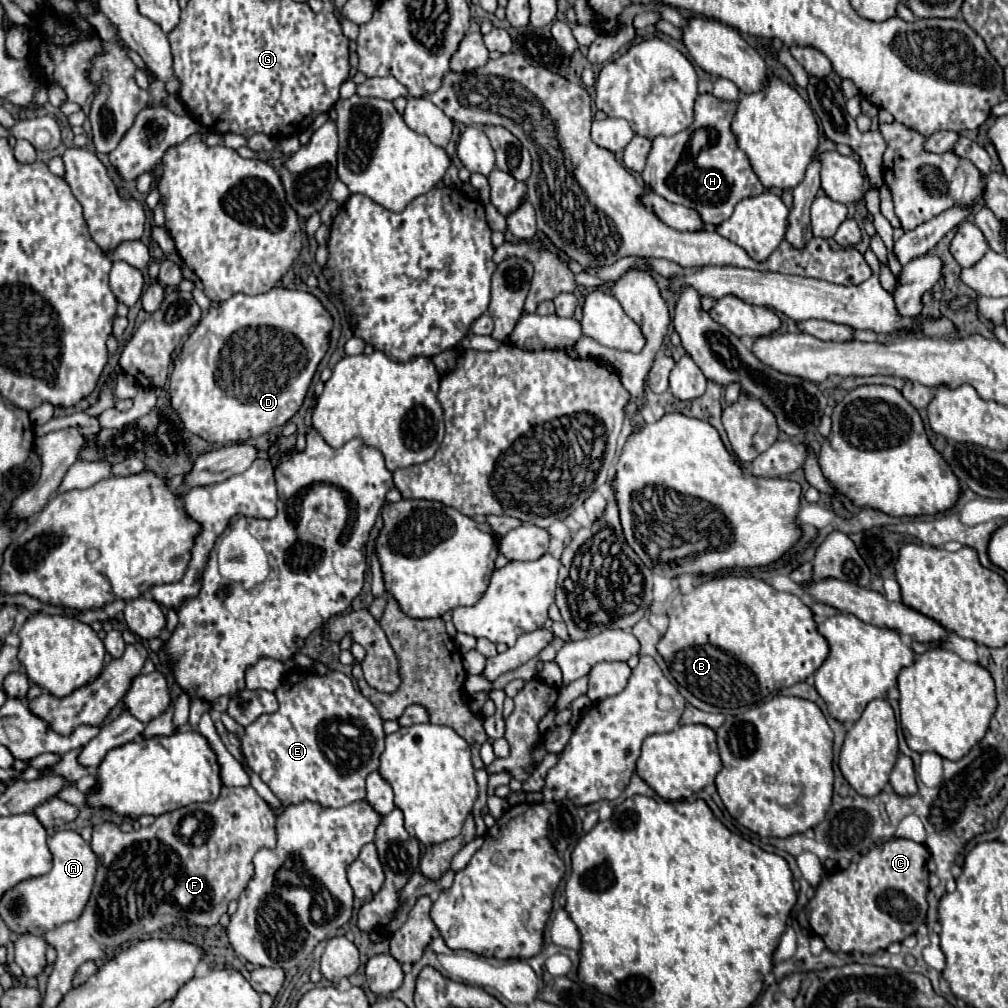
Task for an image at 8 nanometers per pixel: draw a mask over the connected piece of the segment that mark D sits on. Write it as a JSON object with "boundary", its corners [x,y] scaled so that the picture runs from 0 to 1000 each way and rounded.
{"boundary":[[[271,286],[263,292],[255,292],[255,294],[245,294],[245,292],[231,292],[231,296],[217,300],[217,302],[209,302],[207,310],[197,317],[197,321],[191,325],[191,329],[188,331],[186,339],[182,341],[180,351],[174,357],[174,365],[170,371],[170,403],[172,407],[180,413],[184,425],[207,438],[217,438],[217,440],[227,440],[227,438],[243,438],[247,435],[255,435],[271,425],[281,423],[301,401],[303,391],[307,387],[307,381],[311,377],[311,371],[316,363],[316,359],[320,357],[322,349],[326,347],[326,329],[330,325],[330,315],[324,310],[324,306],[318,302],[318,298],[307,290],[301,288],[287,288],[287,286]]]}

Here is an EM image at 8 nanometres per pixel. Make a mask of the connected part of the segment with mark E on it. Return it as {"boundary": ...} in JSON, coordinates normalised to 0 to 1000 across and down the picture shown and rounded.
{"boundary":[[[287,667],[273,685],[277,702],[271,708],[261,708],[243,722],[241,748],[251,766],[269,782],[281,798],[311,794],[320,800],[338,802],[362,792],[362,770],[376,762],[376,750],[382,738],[380,714],[374,702],[350,681],[340,667],[326,669]]]}

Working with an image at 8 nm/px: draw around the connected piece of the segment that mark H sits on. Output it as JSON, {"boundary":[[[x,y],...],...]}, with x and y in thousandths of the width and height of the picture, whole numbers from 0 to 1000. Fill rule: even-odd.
{"boundary":[[[695,93],[689,99],[688,123],[682,129],[678,129],[666,137],[660,137],[660,135],[648,137],[640,167],[636,171],[638,181],[646,188],[650,188],[654,194],[658,194],[660,198],[664,198],[668,202],[689,206],[695,212],[699,222],[709,222],[709,224],[715,222],[717,218],[721,218],[727,212],[727,206],[733,198],[759,190],[757,183],[753,181],[753,177],[749,175],[749,171],[743,163],[743,157],[733,149],[731,139],[725,133],[725,117],[729,113],[729,107],[731,107],[731,101],[719,101],[719,99],[711,99],[707,93]],[[691,127],[713,129],[713,141],[703,143],[689,155],[686,173],[680,173],[680,167],[676,167],[672,173],[672,165],[680,155],[684,137]]]}

